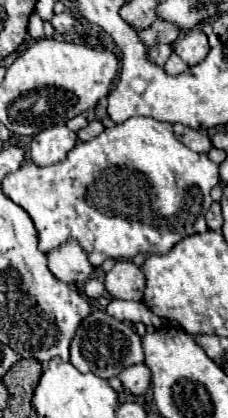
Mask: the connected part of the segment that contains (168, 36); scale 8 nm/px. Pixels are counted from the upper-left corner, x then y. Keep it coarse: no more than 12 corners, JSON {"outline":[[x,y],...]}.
{"outline":[[156,20],[144,30],[132,26],[146,48],[172,44],[180,34],[174,24]]}

